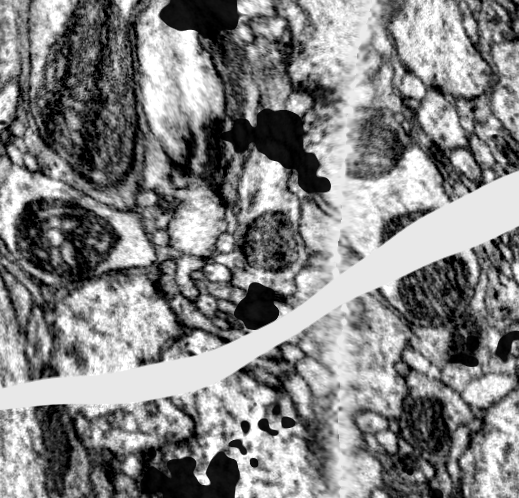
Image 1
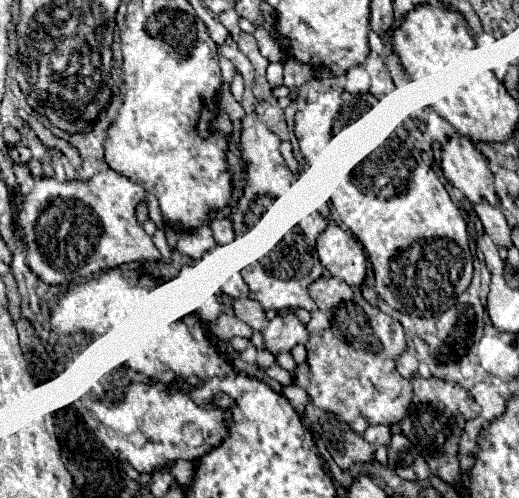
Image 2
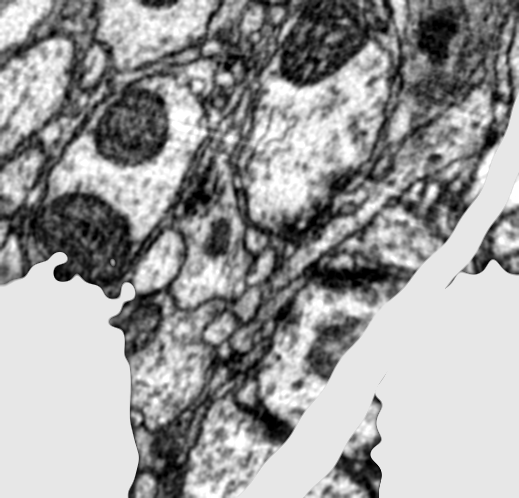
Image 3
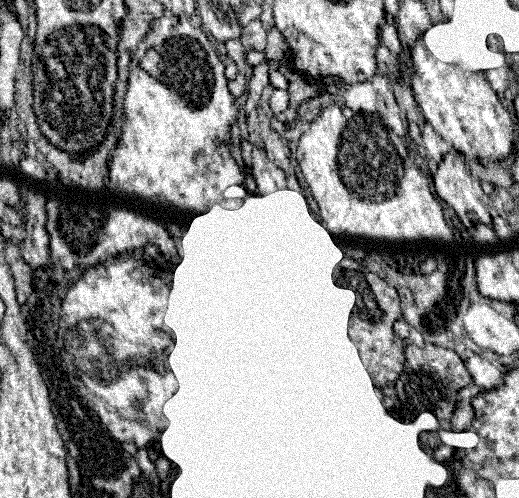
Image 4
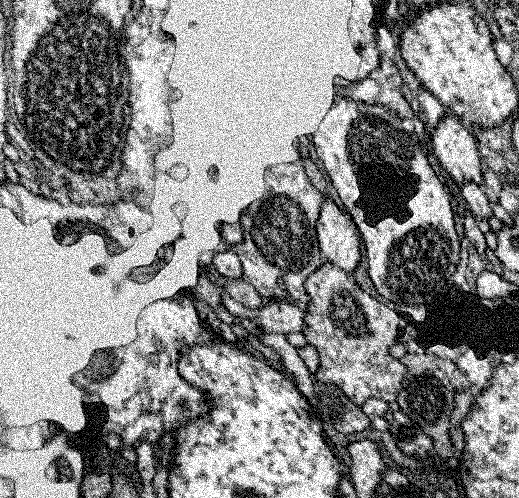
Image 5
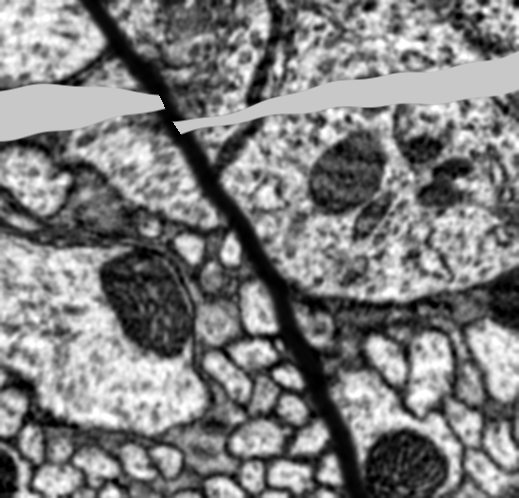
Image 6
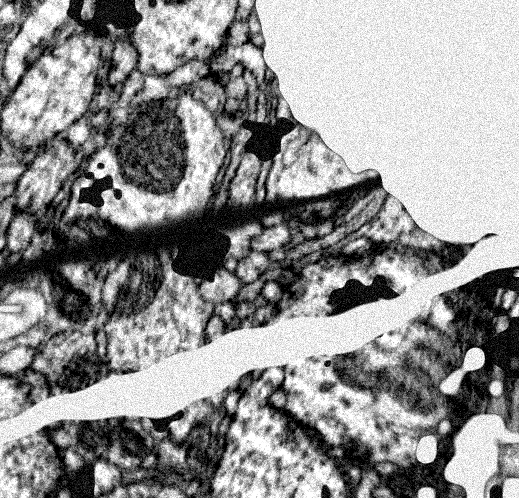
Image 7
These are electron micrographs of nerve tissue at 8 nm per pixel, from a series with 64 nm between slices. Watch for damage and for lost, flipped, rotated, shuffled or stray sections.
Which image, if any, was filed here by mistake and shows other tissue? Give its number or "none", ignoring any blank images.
6

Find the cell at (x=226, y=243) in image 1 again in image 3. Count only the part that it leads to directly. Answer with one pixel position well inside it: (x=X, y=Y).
(x=254, y=241)

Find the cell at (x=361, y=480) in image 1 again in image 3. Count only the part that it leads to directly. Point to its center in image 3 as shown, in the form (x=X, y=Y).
(x=144, y=492)

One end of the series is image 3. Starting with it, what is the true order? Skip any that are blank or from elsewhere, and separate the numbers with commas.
3, 7, 4, 2, 5, 1

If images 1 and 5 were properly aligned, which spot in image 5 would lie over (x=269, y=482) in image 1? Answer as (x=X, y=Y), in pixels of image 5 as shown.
(x=274, y=453)

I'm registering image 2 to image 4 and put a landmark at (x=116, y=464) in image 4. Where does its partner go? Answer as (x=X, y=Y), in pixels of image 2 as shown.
(x=124, y=491)

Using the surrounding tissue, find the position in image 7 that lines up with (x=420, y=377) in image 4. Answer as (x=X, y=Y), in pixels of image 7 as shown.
(x=88, y=362)

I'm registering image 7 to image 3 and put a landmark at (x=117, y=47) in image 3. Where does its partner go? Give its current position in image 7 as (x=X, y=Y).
(x=139, y=53)

